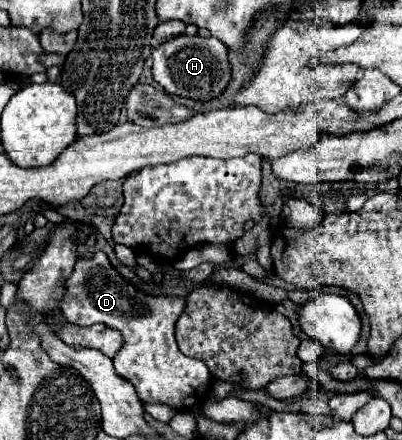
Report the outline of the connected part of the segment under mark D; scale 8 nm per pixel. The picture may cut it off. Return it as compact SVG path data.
M95 253L91 259L77 261L67 279L65 299L61 303L61 311L69 323L85 327L103 323L123 333L125 345L115 355L113 367L121 379L135 385L143 403L165 403L175 409L193 409L201 407L209 397L211 373L199 359L185 357L175 343L175 323L183 309L183 299L145 295L123 281L105 253Z

